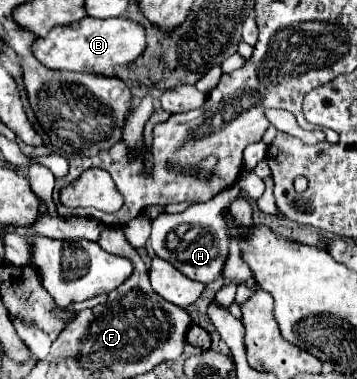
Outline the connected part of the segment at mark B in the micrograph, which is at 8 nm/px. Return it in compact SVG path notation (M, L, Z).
M91 16L71 22L67 26L53 28L45 38L37 38L33 44L35 58L53 70L73 70L89 74L109 74L115 66L129 64L143 54L147 40L141 24L121 16L111 20L95 20Z

